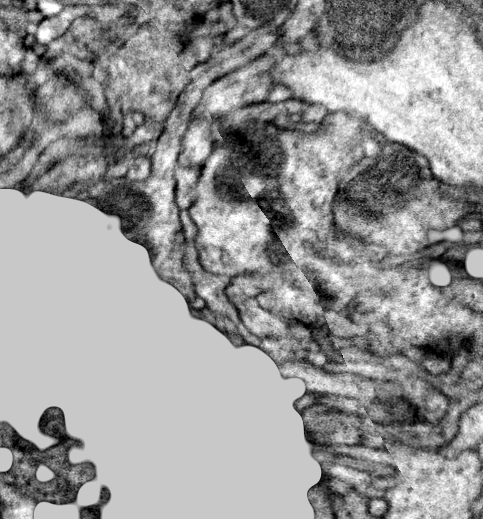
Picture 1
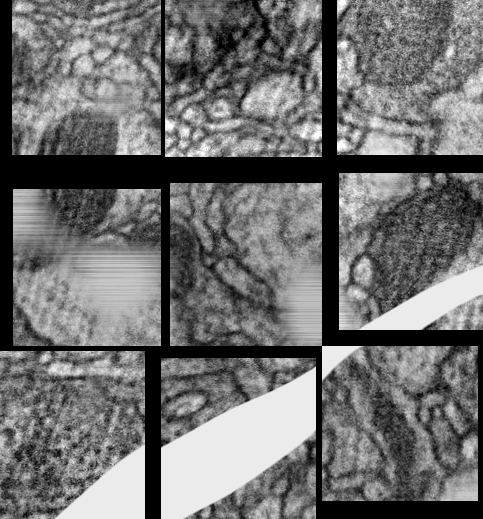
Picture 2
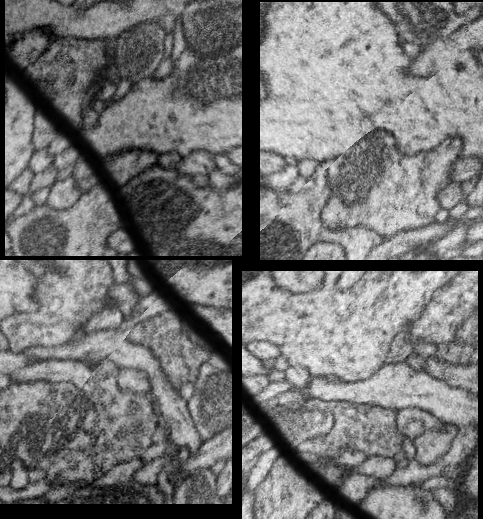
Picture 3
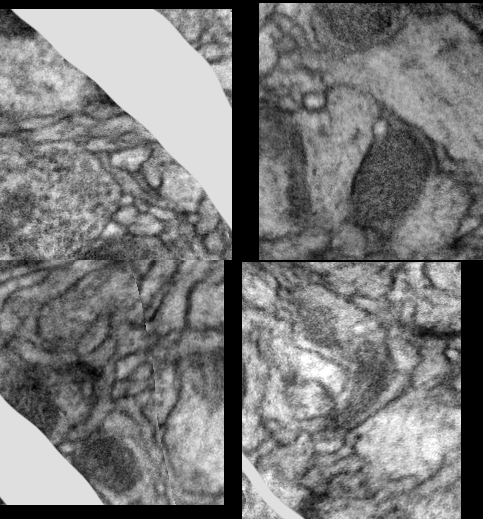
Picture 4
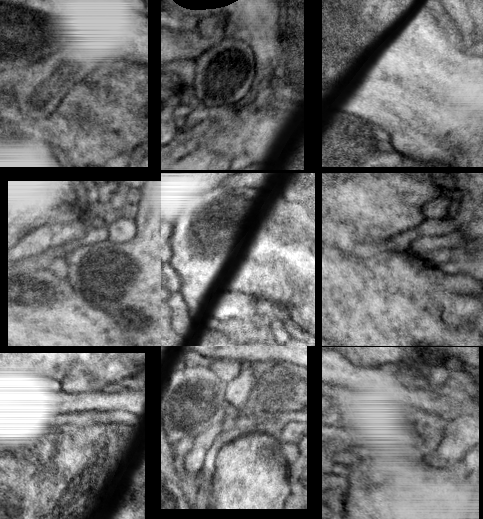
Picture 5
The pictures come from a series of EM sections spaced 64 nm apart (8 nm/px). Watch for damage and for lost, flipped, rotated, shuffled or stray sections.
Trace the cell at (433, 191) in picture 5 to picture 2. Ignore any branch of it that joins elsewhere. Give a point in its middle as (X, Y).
(436, 266)

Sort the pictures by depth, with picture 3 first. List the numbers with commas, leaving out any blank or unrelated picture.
3, 5, 1, 4, 2

